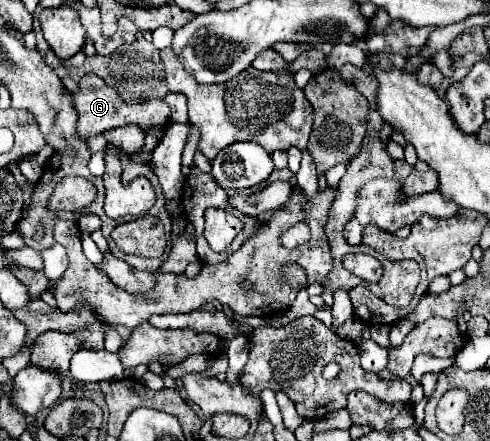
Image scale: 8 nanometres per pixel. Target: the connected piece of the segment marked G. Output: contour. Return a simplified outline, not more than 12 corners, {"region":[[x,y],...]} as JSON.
{"region":[[97,75],[73,93],[77,135],[87,141],[107,129],[165,127],[161,99],[125,103]]}

